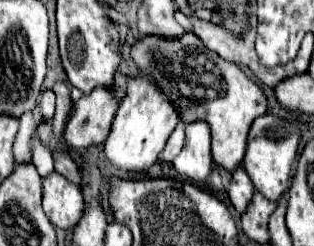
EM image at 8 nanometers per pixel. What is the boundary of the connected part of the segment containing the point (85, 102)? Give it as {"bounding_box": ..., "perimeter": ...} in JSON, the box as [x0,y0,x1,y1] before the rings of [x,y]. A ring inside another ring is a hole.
{"bounding_box":[65,86,121,148],"perimeter":[[[97,86],[95,90],[91,90],[87,98],[81,98],[73,104],[65,140],[75,148],[101,144],[111,130],[111,122],[115,110],[119,108],[119,102],[121,98],[115,96],[113,88]]]}

